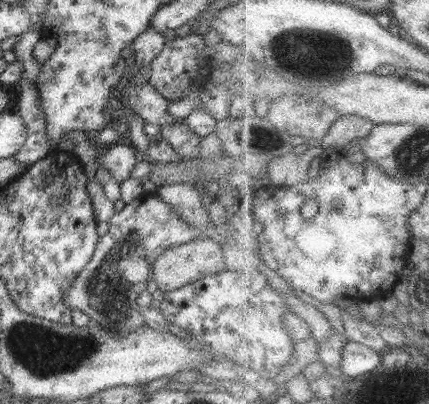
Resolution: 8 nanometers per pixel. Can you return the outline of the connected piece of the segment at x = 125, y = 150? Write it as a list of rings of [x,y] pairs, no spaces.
[[[129,142],[123,144],[116,144],[114,148],[110,148],[106,154],[98,154],[97,156],[97,168],[102,166],[102,168],[108,170],[111,174],[112,179],[118,181],[124,181],[129,178],[129,174],[132,173],[134,166],[140,160],[138,151]]]

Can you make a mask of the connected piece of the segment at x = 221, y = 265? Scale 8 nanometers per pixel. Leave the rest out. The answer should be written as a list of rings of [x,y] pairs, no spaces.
[[[191,240],[186,244],[174,245],[166,249],[162,254],[158,254],[157,259],[151,264],[150,270],[158,290],[163,293],[174,291],[187,284],[192,284],[204,276],[214,275],[216,272],[226,270],[224,250],[214,240]]]

